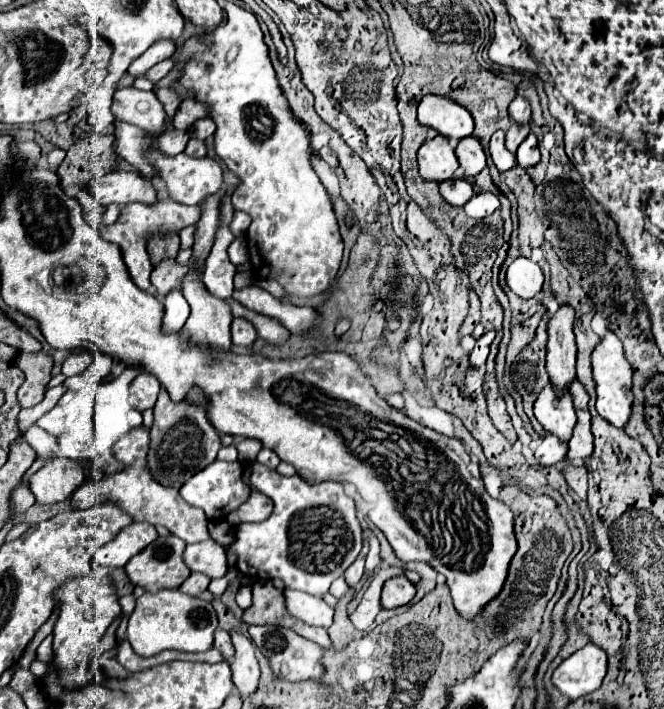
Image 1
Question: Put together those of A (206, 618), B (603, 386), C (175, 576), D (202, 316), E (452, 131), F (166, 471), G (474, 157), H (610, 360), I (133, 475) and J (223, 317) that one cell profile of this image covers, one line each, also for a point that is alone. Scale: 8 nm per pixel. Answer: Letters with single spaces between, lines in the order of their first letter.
A
B H
C
D J
E
F
G
I

